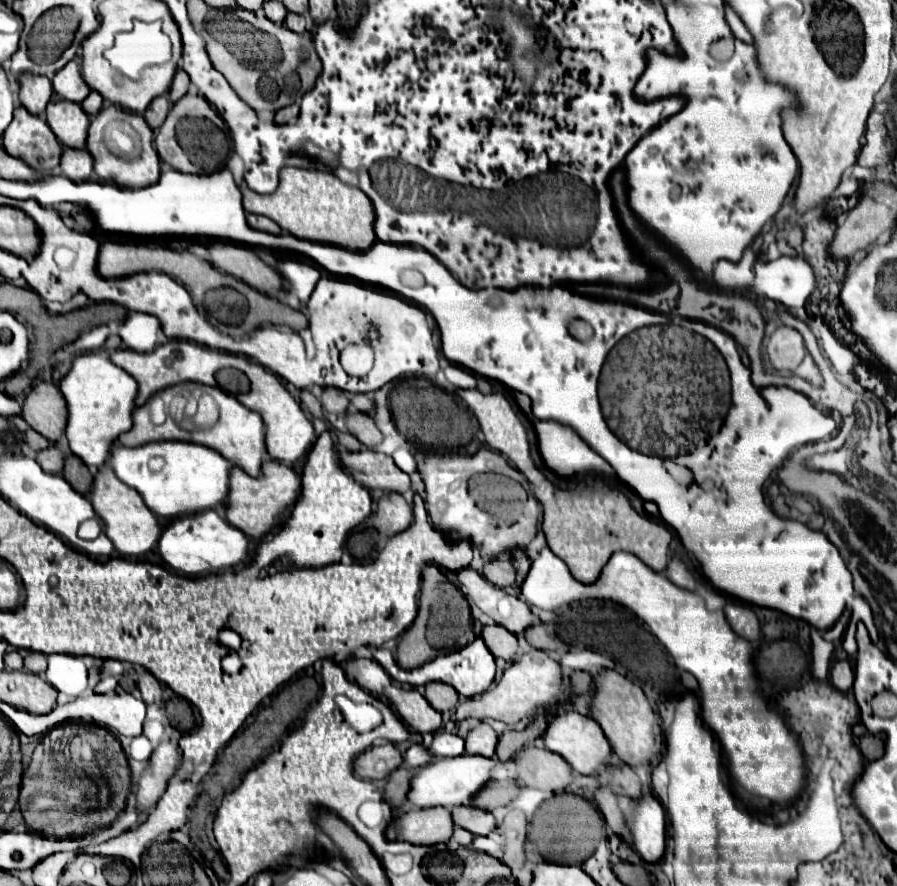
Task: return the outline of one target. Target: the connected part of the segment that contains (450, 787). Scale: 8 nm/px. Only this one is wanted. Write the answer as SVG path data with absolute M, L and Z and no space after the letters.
M456 756L456 758L434 758L426 766L420 766L414 778L410 780L410 790L406 794L408 802L418 808L430 808L430 806L444 806L452 808L458 804L468 804L470 798L490 780L490 770L494 768L492 758L484 756Z

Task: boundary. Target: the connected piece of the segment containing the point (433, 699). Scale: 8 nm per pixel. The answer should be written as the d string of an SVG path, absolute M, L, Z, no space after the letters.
M430 682L424 686L424 696L434 710L444 712L458 704L458 692L444 682Z

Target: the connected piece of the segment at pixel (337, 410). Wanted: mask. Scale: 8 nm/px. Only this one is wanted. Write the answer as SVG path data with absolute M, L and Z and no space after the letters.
M332 386L322 388L320 402L326 412L334 412L334 414L346 414L350 408L350 400L348 400L346 392L340 388L332 388Z

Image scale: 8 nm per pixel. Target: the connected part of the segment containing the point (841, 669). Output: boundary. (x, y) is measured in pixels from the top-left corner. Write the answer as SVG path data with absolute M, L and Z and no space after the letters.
M836 662L834 668L832 668L832 672L830 672L830 678L832 678L832 684L838 690L842 690L842 692L850 690L852 680L854 680L854 674L852 674L850 664L848 662Z

